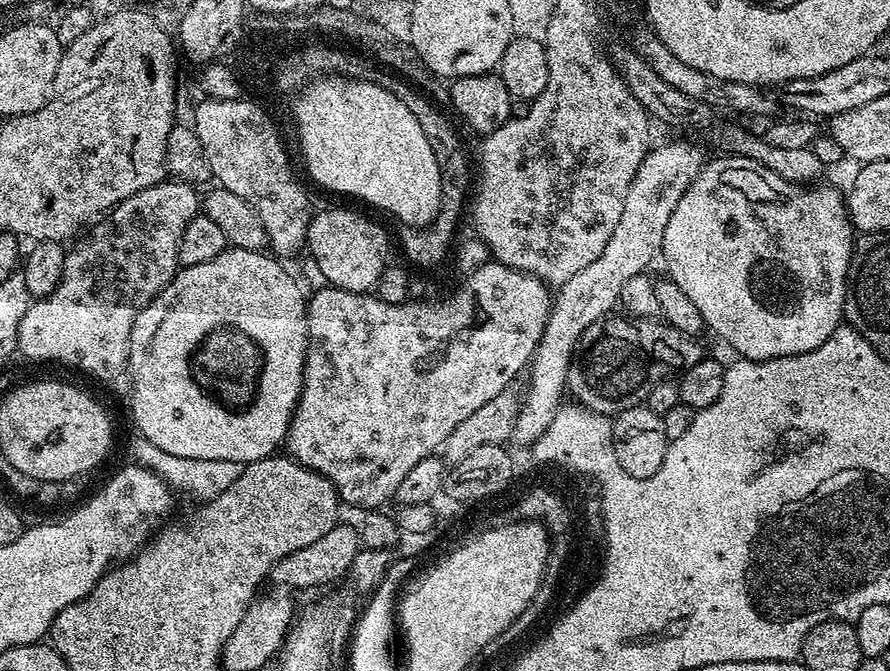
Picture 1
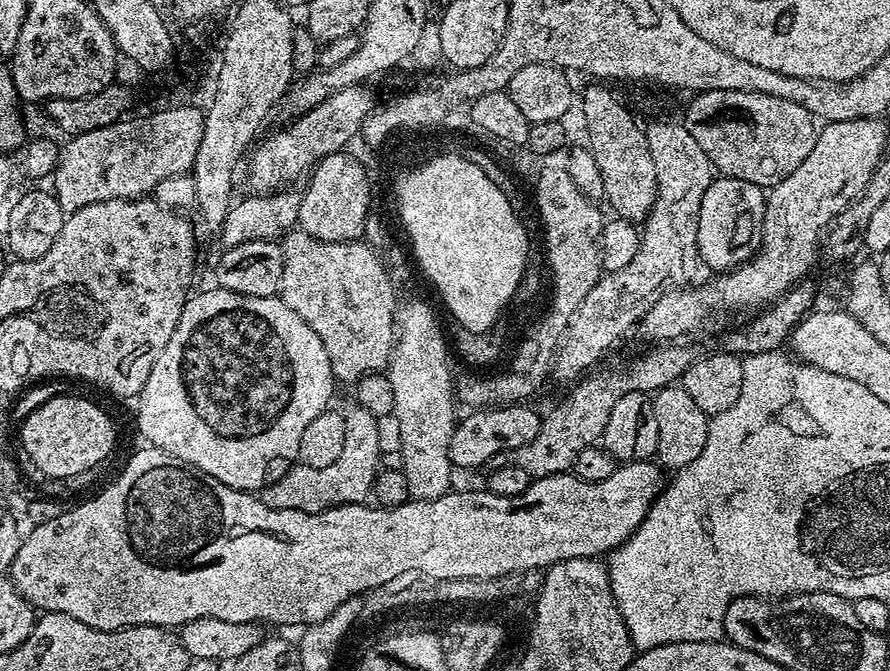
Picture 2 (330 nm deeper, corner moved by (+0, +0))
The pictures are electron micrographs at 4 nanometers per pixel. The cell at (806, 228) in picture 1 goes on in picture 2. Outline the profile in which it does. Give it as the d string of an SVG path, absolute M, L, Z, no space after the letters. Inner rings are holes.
M723 175L713 179L706 194L702 194L702 206L698 210L698 254L703 267L705 264L719 274L745 264L760 251L765 199L765 189L758 185Z

